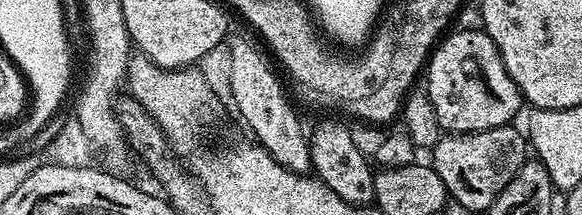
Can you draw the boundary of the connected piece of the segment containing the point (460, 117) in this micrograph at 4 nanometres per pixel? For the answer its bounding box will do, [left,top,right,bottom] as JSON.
[424,30,524,135]

